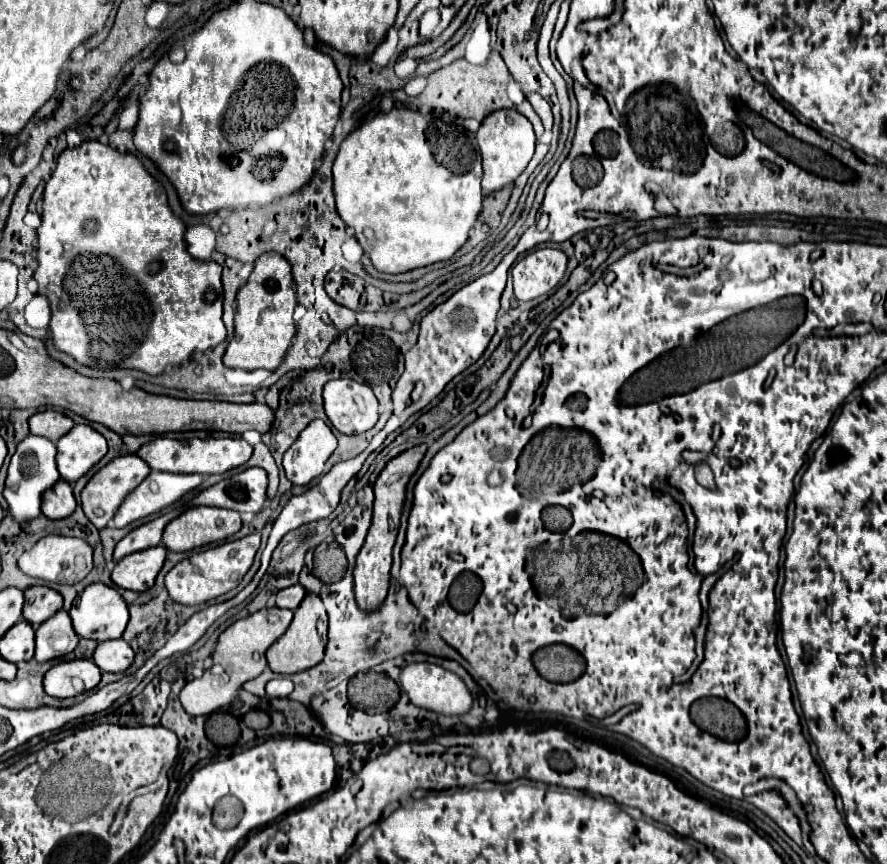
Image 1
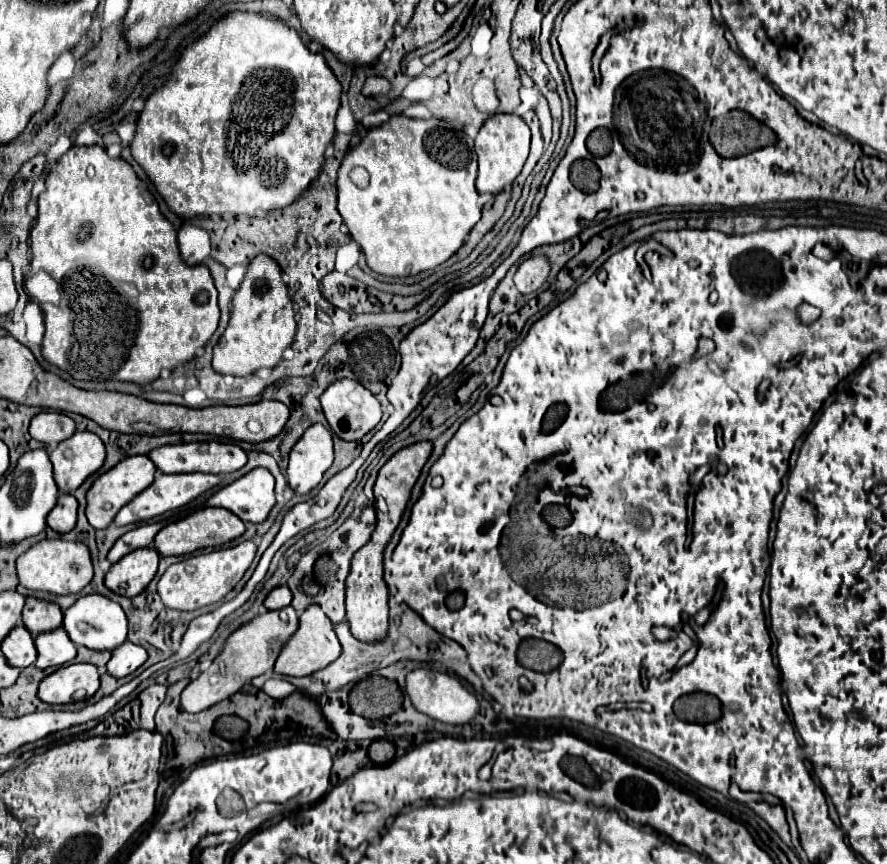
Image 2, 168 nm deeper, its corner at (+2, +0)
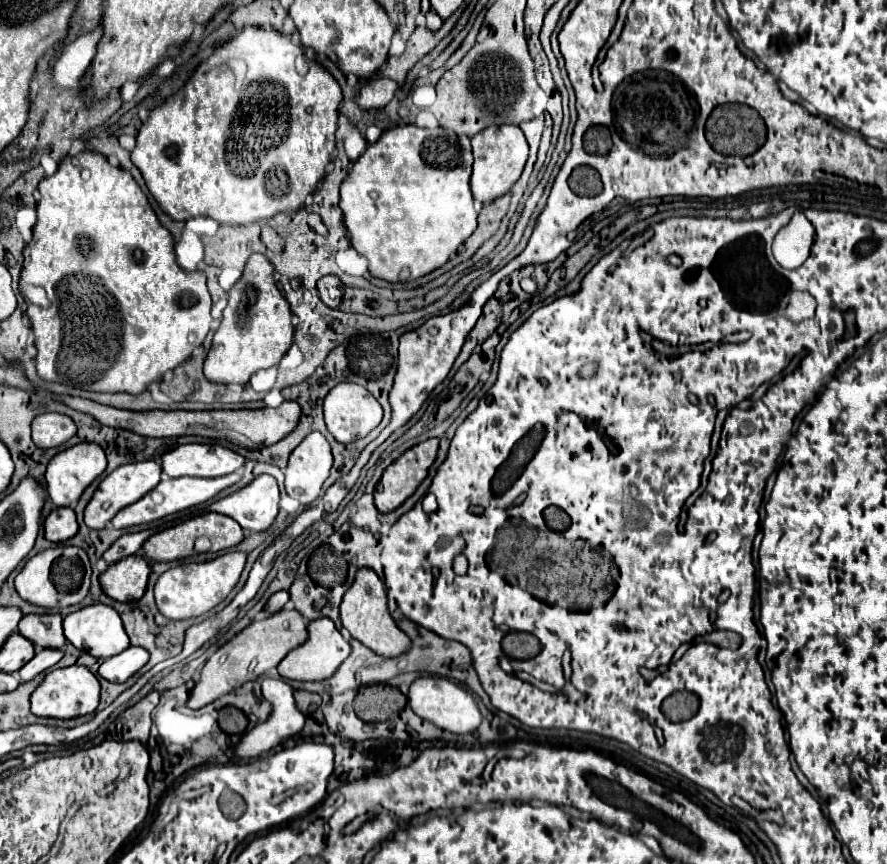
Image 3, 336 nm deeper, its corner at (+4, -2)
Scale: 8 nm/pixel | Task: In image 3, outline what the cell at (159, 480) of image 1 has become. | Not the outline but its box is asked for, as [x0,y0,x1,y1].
[111,472,241,528]

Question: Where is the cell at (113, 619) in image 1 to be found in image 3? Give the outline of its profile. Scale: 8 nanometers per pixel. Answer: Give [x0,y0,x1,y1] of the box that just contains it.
[63,604,131,658]

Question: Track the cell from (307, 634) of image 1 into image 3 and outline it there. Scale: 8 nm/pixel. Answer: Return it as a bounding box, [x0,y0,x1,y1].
[277,618,351,682]

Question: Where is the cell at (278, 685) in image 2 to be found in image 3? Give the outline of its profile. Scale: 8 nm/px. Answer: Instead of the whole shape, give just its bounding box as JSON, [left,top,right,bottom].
[233,678,305,760]

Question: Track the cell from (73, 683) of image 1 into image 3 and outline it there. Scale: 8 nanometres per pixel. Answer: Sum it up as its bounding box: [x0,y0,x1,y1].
[31,666,99,718]

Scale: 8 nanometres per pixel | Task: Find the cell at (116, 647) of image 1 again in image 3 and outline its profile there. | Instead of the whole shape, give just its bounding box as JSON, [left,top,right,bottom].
[99,646,147,682]

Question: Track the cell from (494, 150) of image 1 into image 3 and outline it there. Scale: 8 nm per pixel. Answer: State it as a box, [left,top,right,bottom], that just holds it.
[471,126,529,204]

